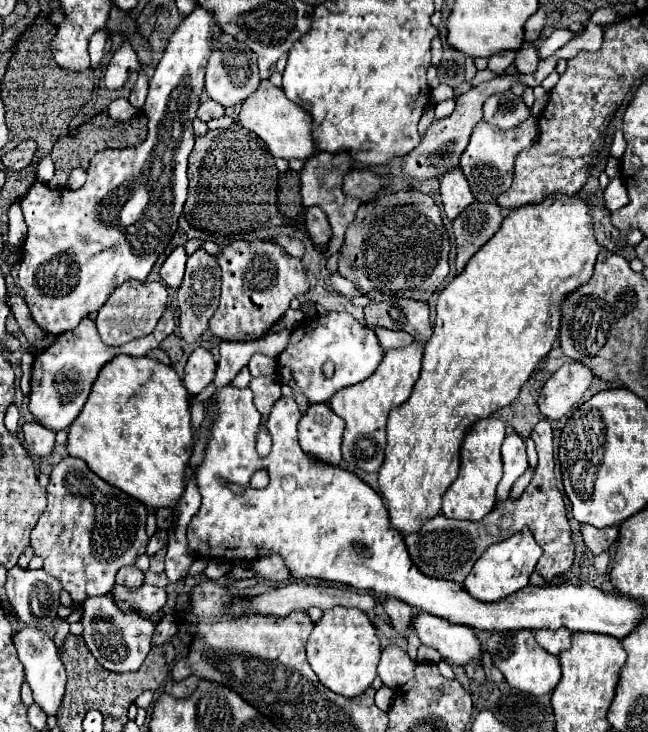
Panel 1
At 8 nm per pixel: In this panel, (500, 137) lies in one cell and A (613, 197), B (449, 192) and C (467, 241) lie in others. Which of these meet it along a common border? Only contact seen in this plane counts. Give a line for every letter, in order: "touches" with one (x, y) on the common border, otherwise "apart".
A: apart
B: touches (467, 182)
C: touches (484, 202)

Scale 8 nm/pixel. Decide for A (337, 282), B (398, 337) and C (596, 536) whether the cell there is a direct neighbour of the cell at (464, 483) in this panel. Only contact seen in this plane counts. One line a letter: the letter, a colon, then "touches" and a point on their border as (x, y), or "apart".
A: apart
B: apart
C: apart

